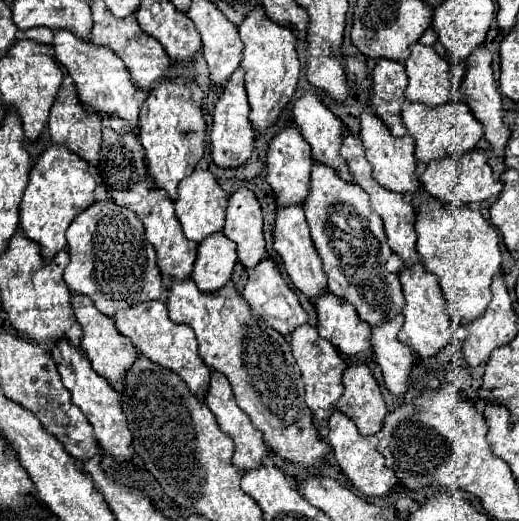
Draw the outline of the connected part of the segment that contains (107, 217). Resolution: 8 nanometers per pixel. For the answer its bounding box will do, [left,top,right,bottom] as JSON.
[64,202,164,318]

